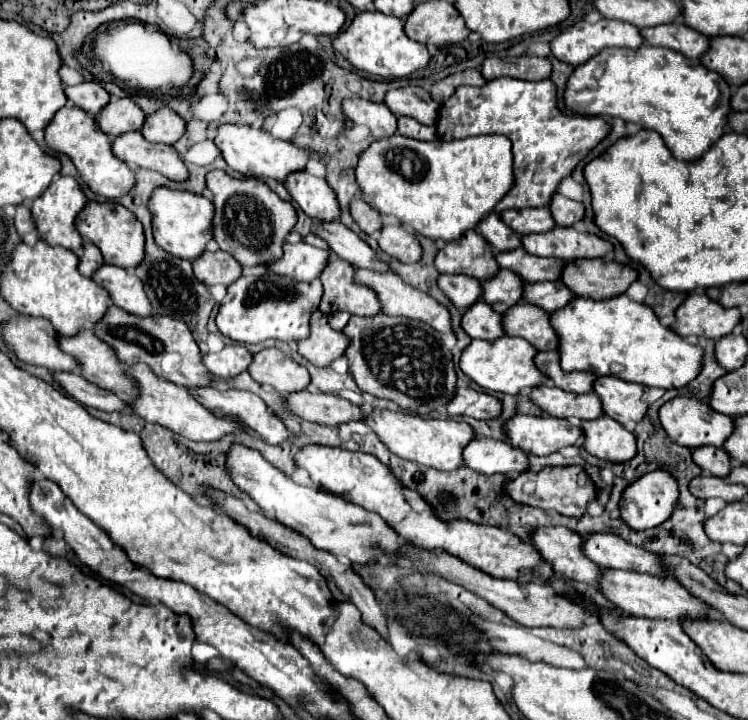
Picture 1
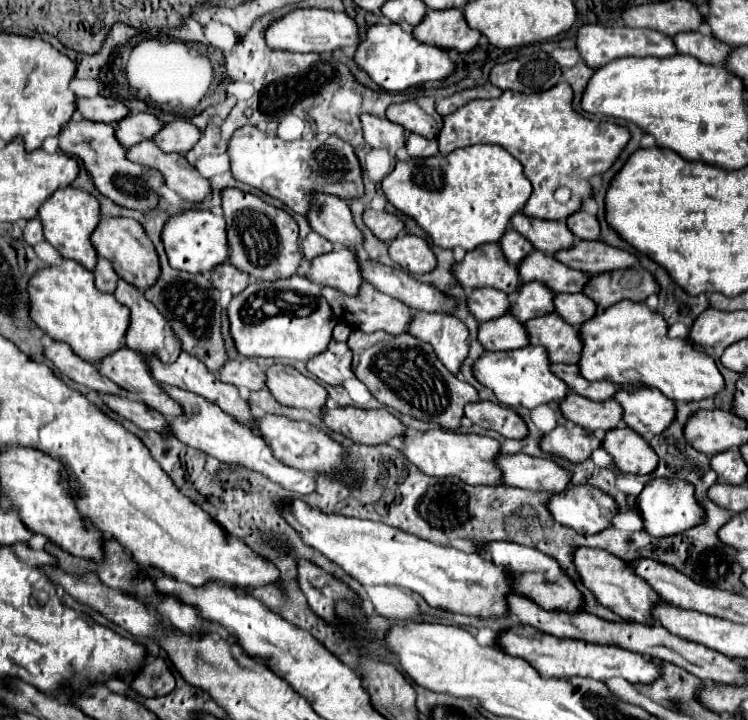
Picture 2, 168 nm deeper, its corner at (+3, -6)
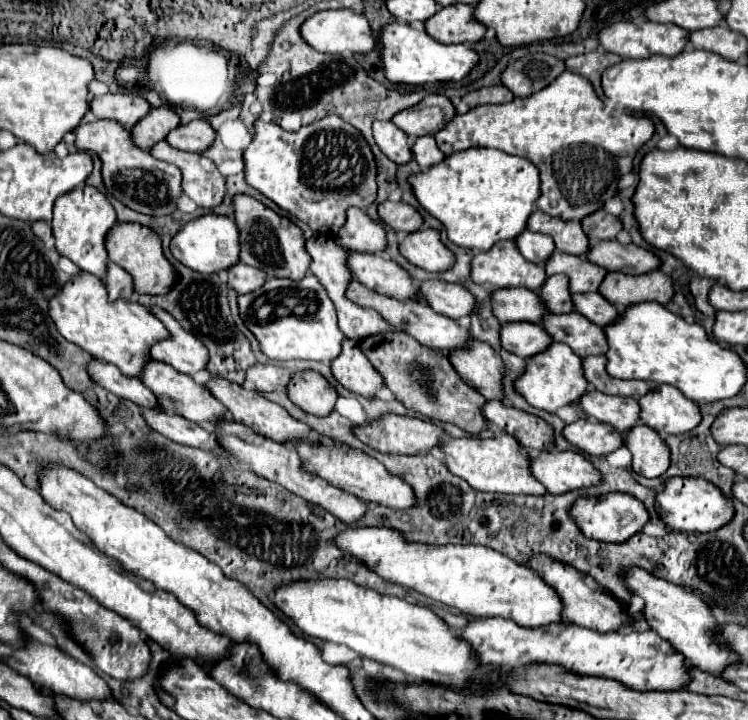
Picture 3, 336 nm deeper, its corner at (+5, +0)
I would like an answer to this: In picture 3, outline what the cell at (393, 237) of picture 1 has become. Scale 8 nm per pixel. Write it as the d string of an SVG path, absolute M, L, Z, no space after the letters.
M418 229L400 241L400 255L426 271L446 271L454 263L454 255L442 245L436 229Z

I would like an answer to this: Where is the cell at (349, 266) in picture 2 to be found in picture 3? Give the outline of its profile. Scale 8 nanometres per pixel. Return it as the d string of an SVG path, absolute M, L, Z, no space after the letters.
M350 251L346 265L350 265L350 273L354 273L354 279L372 291L396 299L416 299L418 287L412 283L410 275L386 255Z

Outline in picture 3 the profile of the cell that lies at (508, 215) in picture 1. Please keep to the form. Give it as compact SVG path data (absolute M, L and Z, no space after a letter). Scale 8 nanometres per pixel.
M534 211L530 221L526 221L526 229L550 235L556 243L556 249L570 255L582 255L588 251L590 241L584 235L580 221L562 221L558 217L550 217L542 211Z

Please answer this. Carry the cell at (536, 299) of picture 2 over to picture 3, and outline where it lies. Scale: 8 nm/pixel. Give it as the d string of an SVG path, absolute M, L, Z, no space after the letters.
M552 275L544 281L538 291L542 303L550 313L570 313L574 311L570 291L568 291L568 277L566 275Z

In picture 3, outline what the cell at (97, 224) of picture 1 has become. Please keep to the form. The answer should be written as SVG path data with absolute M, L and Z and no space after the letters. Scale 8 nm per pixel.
M116 223L114 229L110 229L110 233L106 235L106 249L108 249L108 257L134 277L136 293L164 295L174 285L174 279L176 279L174 267L164 257L160 239L150 227L144 227L138 223Z

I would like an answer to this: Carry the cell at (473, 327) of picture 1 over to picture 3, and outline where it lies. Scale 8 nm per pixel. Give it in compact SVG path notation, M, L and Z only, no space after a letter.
M518 321L518 323L504 323L500 327L502 349L524 359L544 351L550 343L552 343L550 335L538 323Z

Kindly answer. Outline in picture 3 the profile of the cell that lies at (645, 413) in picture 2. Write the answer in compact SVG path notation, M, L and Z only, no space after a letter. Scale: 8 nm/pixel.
M660 385L656 387L654 391L646 393L646 397L640 397L638 399L640 403L640 421L652 429L656 429L658 435L666 437L670 433L686 433L686 431L692 431L698 421L700 421L700 411L698 411L698 405L690 399L686 399L680 389L672 387L672 385Z

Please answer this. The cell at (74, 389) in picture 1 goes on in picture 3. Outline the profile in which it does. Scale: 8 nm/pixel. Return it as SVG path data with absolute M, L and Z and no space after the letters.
M142 409L142 417L146 417L150 427L174 443L202 447L212 453L218 449L216 435L212 431L206 431L198 423L192 423L180 415L168 415L164 409Z

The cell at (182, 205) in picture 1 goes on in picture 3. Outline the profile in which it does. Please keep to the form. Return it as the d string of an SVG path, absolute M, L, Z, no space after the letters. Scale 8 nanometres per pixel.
M214 213L192 219L184 223L182 229L174 235L174 241L170 241L170 251L182 265L198 273L216 273L220 269L228 269L238 261L238 253L240 253L236 223L232 217L214 215Z

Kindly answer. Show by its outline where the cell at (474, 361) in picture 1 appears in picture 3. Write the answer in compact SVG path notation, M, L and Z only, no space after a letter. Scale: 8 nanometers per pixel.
M552 343L546 347L542 353L528 357L526 359L526 369L524 373L514 379L514 389L536 409L544 409L548 413L554 413L556 409L576 403L588 387L588 381L584 379L580 357L570 351L568 345L564 343Z

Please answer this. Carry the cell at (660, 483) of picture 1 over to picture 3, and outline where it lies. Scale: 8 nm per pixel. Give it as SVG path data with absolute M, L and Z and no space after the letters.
M670 477L664 483L664 489L660 493L656 493L656 503L662 511L662 521L666 523L666 527L670 527L672 531L692 531L692 533L706 533L706 531L714 531L722 525L726 525L732 515L732 503L730 499L726 499L720 489L716 489L710 481L700 479L700 477Z

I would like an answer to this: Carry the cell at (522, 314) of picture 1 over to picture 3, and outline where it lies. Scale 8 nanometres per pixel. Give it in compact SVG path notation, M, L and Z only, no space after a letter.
M564 313L564 315L544 315L540 325L550 333L554 341L570 345L570 349L578 357L588 355L602 355L606 353L606 339L602 333L602 327L594 325L580 313Z

